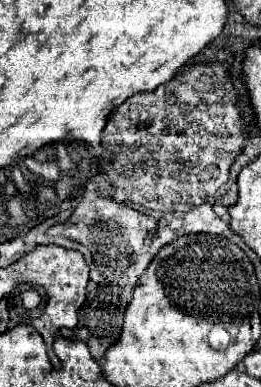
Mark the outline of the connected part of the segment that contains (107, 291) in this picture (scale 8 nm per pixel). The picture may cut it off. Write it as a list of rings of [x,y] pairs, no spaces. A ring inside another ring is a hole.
[[[107,282],[99,284],[99,290],[97,294],[87,294],[87,300],[85,304],[81,306],[79,310],[79,324],[75,330],[59,330],[59,334],[63,338],[75,338],[75,340],[81,340],[89,346],[91,350],[91,356],[99,362],[105,354],[105,350],[115,344],[117,336],[121,336],[121,328],[123,328],[123,312],[125,312],[125,306],[127,306],[127,296],[123,296],[123,288],[119,286],[109,286]]]

